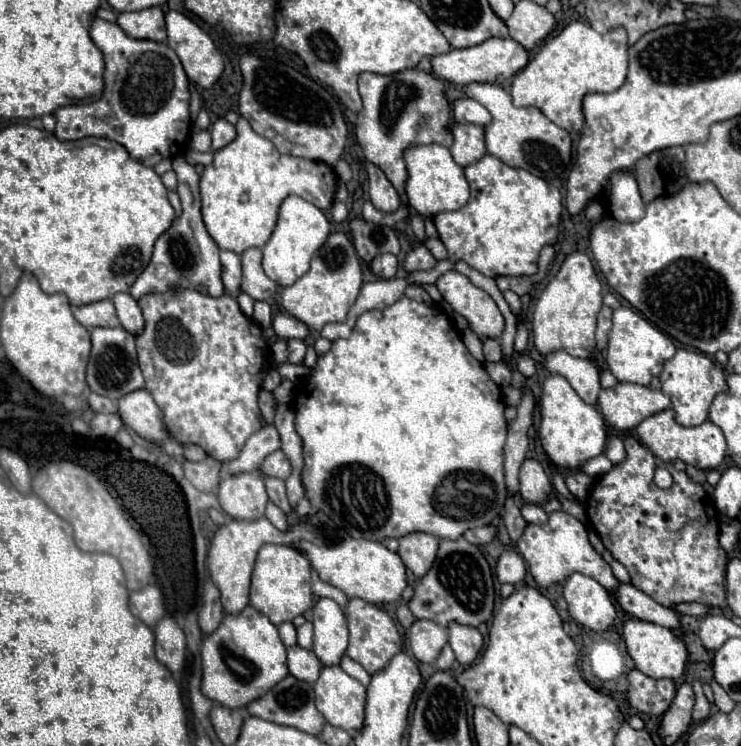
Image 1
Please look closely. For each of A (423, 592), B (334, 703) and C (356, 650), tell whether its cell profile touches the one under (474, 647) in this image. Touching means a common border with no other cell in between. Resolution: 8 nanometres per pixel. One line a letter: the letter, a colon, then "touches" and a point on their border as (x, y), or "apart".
A: touches (463, 624)
B: apart
C: apart

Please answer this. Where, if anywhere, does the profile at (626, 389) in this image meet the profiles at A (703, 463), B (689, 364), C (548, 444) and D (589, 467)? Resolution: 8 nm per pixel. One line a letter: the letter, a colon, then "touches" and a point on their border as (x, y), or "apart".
A: touches (651, 415)
B: touches (667, 395)
C: touches (602, 416)
D: apart

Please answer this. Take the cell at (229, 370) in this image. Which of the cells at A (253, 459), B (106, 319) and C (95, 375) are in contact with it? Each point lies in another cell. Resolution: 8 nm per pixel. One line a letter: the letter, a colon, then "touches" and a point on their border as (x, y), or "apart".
A: touches (244, 443)
B: apart
C: touches (138, 363)

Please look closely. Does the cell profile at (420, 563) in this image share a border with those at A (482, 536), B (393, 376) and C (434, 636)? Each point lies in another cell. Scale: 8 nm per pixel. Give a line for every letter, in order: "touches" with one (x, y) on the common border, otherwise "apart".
A: apart
B: touches (421, 531)
C: apart

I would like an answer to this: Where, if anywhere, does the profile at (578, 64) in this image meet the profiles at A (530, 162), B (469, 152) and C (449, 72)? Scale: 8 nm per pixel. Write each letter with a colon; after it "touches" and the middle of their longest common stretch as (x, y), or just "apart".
A: touches (537, 109)
B: apart
C: touches (520, 69)

